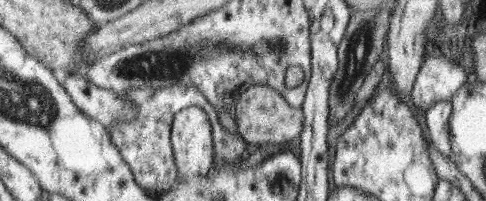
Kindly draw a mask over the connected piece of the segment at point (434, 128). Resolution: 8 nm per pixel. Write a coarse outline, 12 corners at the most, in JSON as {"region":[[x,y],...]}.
{"region":[[450,101],[425,111],[425,125],[433,144],[454,161],[450,146]]}

